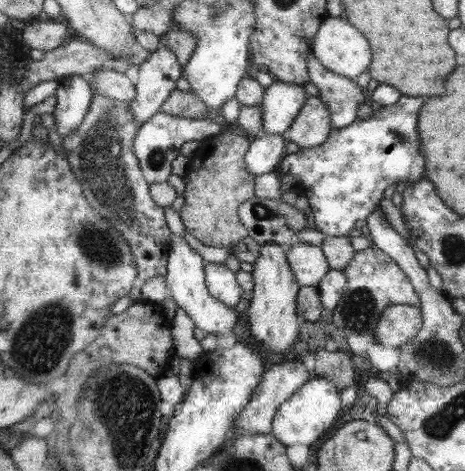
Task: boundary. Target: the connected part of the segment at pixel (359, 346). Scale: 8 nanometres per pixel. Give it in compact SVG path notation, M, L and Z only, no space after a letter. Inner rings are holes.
M376 247L365 248L354 252L353 258L342 270L346 283L336 307L331 310L332 324L343 331L344 349L349 354L366 356L365 349L374 343L373 330L382 317L382 310L389 305L420 306L418 295L406 273L389 255L385 255Z

